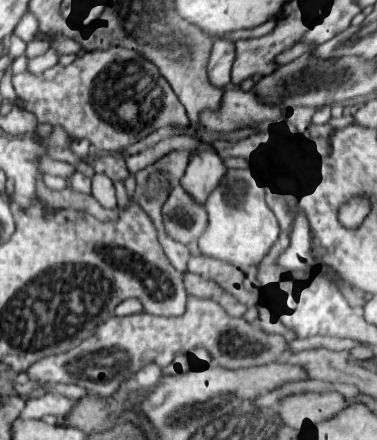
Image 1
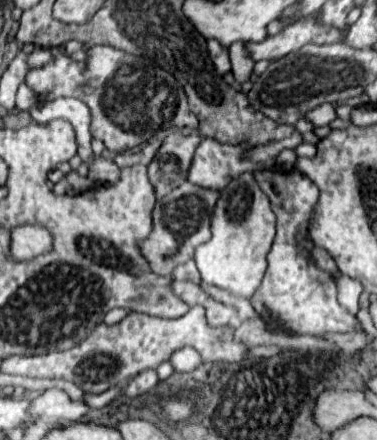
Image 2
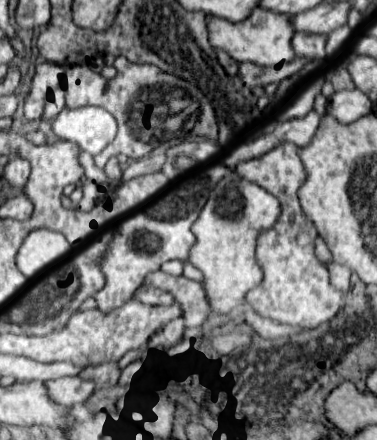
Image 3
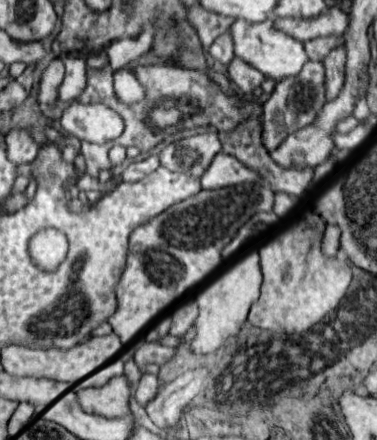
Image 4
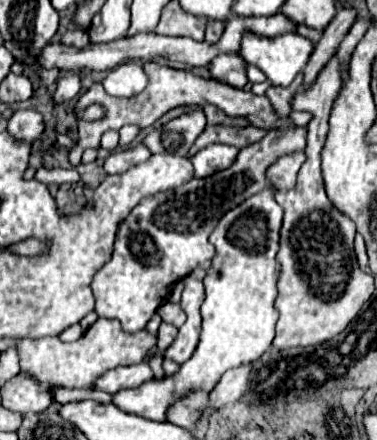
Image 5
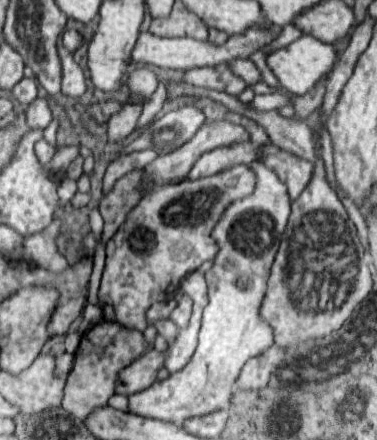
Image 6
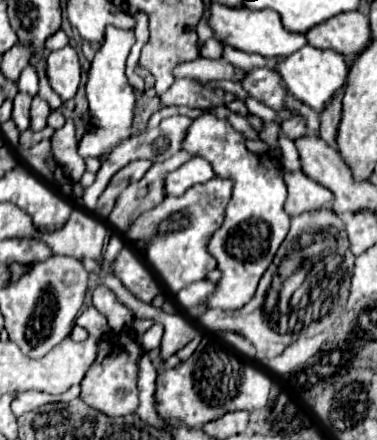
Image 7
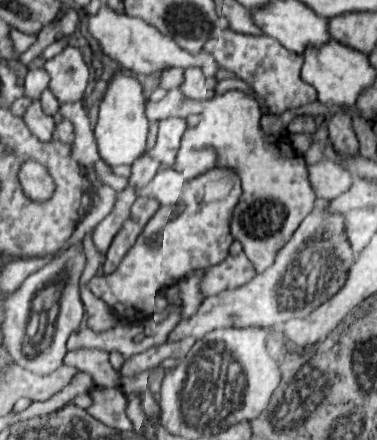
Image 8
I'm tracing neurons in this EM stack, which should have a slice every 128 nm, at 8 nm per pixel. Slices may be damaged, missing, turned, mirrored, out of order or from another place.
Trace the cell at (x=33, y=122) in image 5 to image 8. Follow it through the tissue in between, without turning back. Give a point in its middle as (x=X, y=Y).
(x=48, y=101)

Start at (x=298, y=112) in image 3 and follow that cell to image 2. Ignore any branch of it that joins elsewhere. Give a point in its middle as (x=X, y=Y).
(x=322, y=116)

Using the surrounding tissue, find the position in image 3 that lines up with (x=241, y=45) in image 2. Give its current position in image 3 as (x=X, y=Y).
(x=253, y=59)

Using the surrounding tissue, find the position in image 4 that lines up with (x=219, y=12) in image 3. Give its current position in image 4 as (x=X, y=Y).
(x=218, y=10)

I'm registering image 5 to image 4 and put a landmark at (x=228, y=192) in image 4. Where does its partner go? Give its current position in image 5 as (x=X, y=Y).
(x=216, y=180)

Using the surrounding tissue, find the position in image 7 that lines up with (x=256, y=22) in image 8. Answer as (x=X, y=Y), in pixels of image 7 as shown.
(x=246, y=42)

